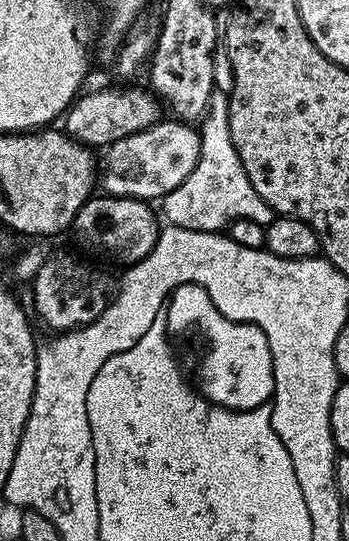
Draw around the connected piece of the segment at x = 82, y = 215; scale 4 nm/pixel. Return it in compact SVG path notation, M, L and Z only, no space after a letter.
M107 194L98 196L89 197L89 200L79 208L79 212L73 220L73 233L76 232L82 241L114 254L126 262L125 265L132 266L145 261L157 249L160 242L158 222L151 209L153 207L147 201L137 198L122 198L121 196L109 196Z

